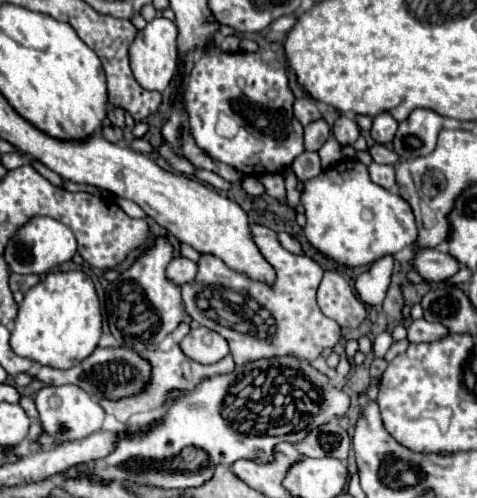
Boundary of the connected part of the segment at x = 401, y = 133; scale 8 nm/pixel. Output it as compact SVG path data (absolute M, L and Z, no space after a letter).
M415 109L399 123L393 139L395 153L401 159L415 159L429 155L435 149L437 133L443 129L443 117L431 109Z

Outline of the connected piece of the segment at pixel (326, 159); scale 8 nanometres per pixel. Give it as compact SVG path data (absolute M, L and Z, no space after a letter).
M329 137L329 141L319 149L319 157L321 157L323 169L333 167L341 159L341 145L333 137Z

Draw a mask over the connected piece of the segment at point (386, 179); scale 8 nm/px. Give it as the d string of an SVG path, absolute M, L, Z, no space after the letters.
M371 163L369 165L369 177L373 183L395 191L395 167L393 165L379 165L379 163Z

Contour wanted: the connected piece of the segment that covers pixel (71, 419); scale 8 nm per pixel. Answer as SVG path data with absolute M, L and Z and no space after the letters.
M77 385L43 387L35 397L35 405L39 411L39 421L41 421L43 431L49 433L51 437L57 437L57 443L75 441L75 439L91 435L101 429L103 419L105 419L105 411L101 409L101 405Z

